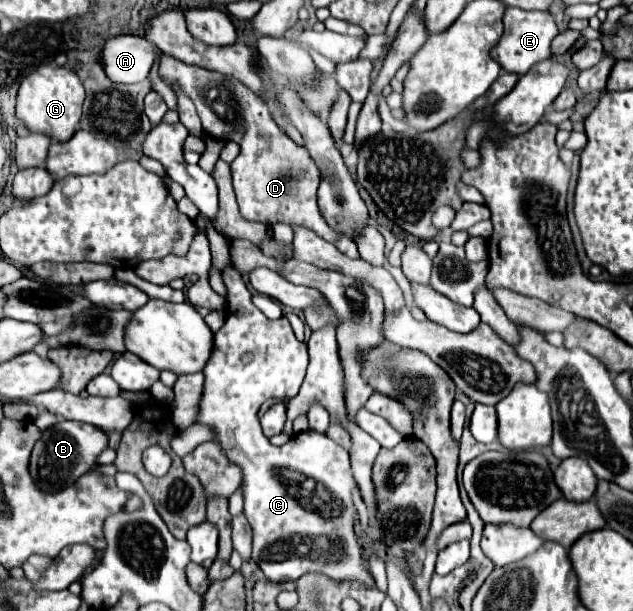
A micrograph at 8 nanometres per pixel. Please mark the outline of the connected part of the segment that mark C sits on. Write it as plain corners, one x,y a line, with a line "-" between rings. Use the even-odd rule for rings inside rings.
229,264
221,272
221,276
227,288
225,300
229,318
225,326
215,334
213,356
203,370
205,388
201,396
199,422
211,426
217,432
217,442
221,442
225,456
243,470
243,512
253,528
253,560
273,582
289,582
301,578
307,572
319,572
337,582
349,580
359,582
363,586
371,586
375,584
375,580
363,564
363,556
355,536
357,510
351,496
355,480
351,476
349,454
325,434
311,429
293,436
282,446
274,446
259,428
257,410
265,400
293,398
299,392
307,368
307,344
295,338
291,324
285,316
281,316
279,320
269,320
261,310
253,306
251,292
247,290
241,274
235,270
233,264

